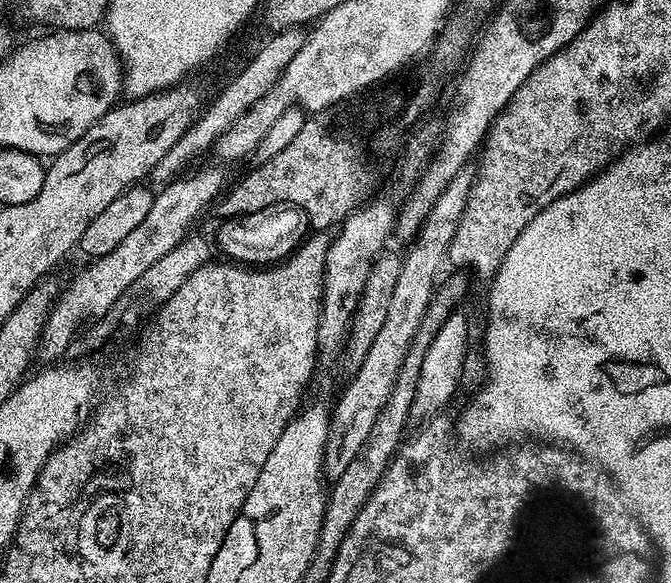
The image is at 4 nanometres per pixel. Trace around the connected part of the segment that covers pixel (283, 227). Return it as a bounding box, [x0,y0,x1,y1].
[215,203,310,266]

